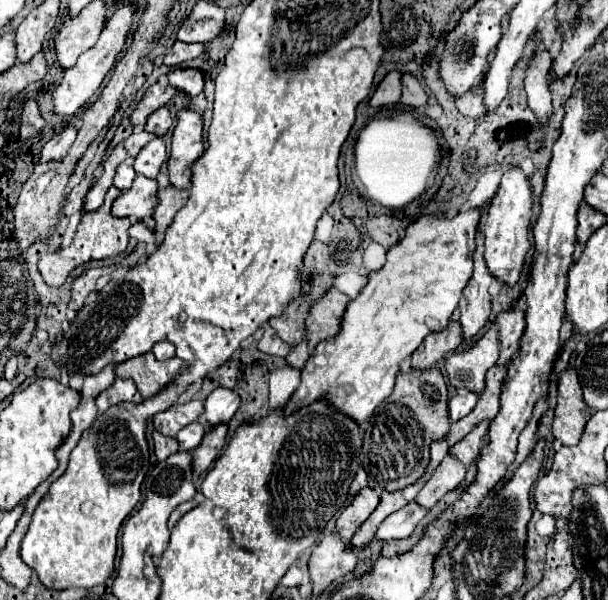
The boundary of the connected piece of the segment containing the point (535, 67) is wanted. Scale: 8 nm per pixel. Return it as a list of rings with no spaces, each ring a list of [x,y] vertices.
[[[543,48],[529,62],[529,70],[525,76],[525,92],[531,110],[537,114],[541,124],[547,124],[551,116],[551,94],[549,94],[549,70],[551,70],[551,54]]]

